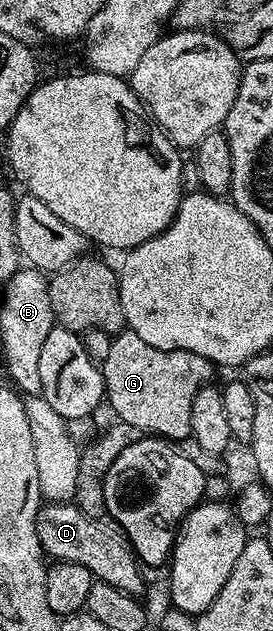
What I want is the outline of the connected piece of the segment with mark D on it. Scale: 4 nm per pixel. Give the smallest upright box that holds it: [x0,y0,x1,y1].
[37,502,145,596]

